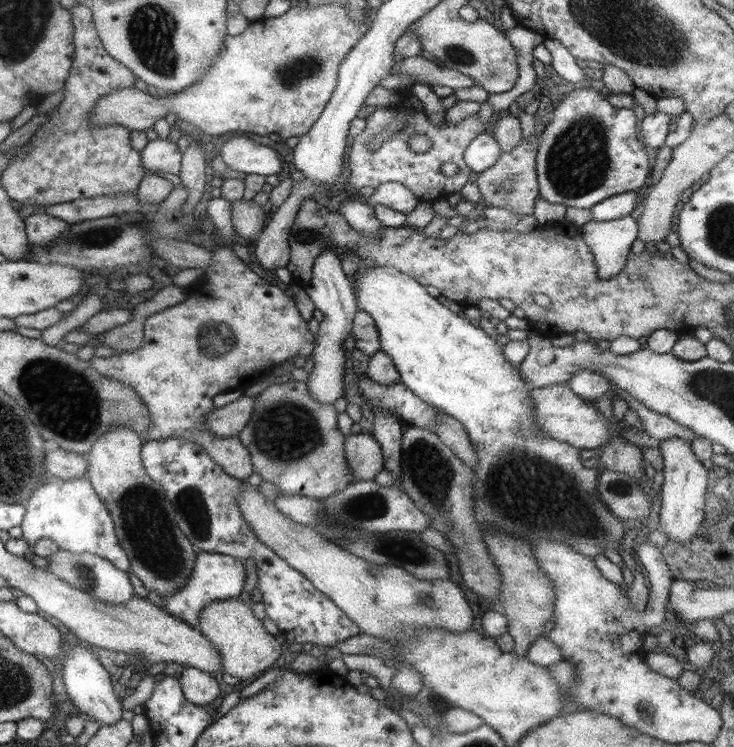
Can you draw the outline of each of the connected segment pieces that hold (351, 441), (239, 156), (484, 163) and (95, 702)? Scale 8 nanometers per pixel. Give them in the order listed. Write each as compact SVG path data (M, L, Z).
M350 434L345 438L344 459L349 472L362 481L374 481L378 473L384 469L382 448L374 436Z
M232 137L220 146L219 155L232 170L244 174L286 174L286 161L271 147L248 137Z
M482 133L469 144L464 153L464 160L472 172L481 173L492 168L502 153L498 141L491 134Z
M81 644L76 648L71 646L71 650L66 651L66 657L64 657L63 682L68 696L85 720L94 718L101 727L117 724L119 720L122 720L123 712L121 700L116 694L118 687L112 684L110 673L101 665L100 661L92 655L88 648L82 648L82 646L87 645Z

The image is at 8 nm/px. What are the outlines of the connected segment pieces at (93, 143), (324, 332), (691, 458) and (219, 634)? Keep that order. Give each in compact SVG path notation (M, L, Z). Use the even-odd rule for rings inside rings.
M74 5L69 10L74 27L71 36L74 58L64 87L64 98L31 136L25 151L16 155L2 171L1 185L18 206L48 206L79 198L130 194L146 176L141 153L131 145L129 128L119 124L101 127L89 123L91 112L103 96L120 89L135 88L137 77L106 52L90 8Z
M328 247L319 252L312 267L311 279L305 286L305 291L310 296L315 308L318 308L323 314L323 320L319 324L317 345L312 350L315 366L309 374L309 381L306 384L309 386L311 397L315 401L334 405L345 392L342 378L345 365L344 352L347 348L343 346L343 343L350 336L351 322L359 310L352 282L343 271L341 257L334 249Z
M670 438L670 440L661 441L659 450L664 461L664 468L659 478L660 498L662 499L659 516L660 529L668 535L670 541L684 546L687 540L693 537L693 534L700 528L705 517L705 503L708 494L708 482L710 482L708 469L694 456L690 442L682 440L682 438Z
M240 597L226 600L211 600L201 610L196 626L218 649L223 664L223 673L232 674L240 681L255 674L264 673L282 654L282 639L266 631L262 619L258 619L247 603Z

